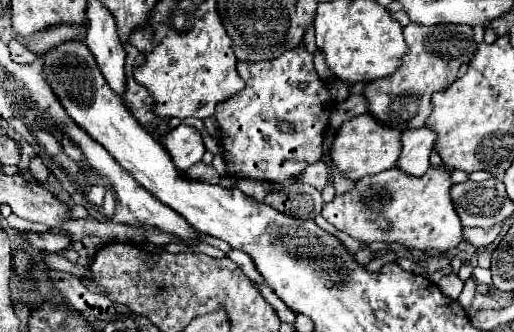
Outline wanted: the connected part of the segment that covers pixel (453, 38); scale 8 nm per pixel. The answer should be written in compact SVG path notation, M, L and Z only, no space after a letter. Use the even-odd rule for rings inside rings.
M410 22L404 28L404 40L408 44L408 52L406 56L402 56L400 68L394 74L368 82L362 92L368 100L368 114L384 126L396 130L422 128L432 108L430 96L438 90L446 90L458 78L460 66L468 64L478 48L472 38L472 26L466 24L440 24L434 28L426 28L422 24Z

